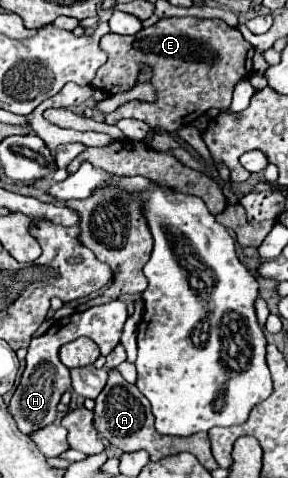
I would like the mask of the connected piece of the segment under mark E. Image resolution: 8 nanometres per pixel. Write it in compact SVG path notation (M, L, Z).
M163 18L151 28L143 28L141 32L133 36L117 36L113 32L105 34L99 42L101 50L107 54L107 62L97 70L91 86L113 96L127 92L139 84L139 72L143 66L151 68L151 86L155 88L155 102L143 102L143 100L131 100L113 110L105 116L107 124L115 124L121 118L135 118L141 122L147 122L151 132L145 138L151 142L153 134L159 132L175 132L179 126L195 122L199 116L203 116L207 110L223 110L231 104L233 86L237 80L251 76L251 58L253 58L253 46L243 40L241 32L237 28L227 26L223 20L197 20L197 18Z

